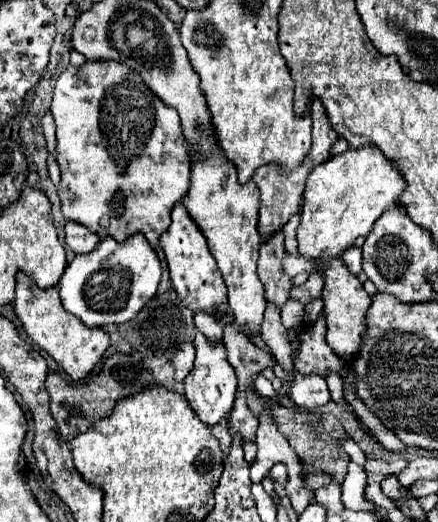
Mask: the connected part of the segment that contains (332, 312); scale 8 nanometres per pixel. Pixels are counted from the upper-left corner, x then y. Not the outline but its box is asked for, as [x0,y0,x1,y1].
[318,259,372,363]

